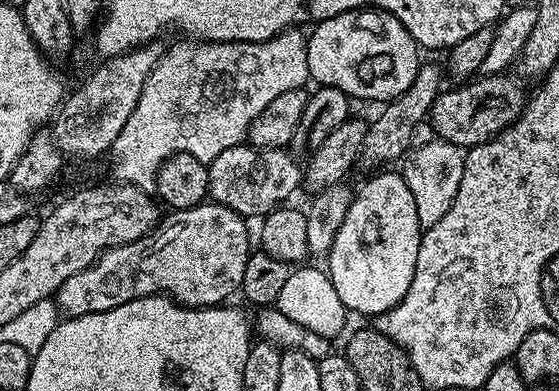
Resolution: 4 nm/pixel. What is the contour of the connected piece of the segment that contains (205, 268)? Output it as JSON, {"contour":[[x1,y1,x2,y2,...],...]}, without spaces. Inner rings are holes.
{"contour":[[204,200,188,210,171,210,168,215,168,218,167,215,160,217,159,225,151,233,141,236,141,240,106,250,99,261,77,272,77,276,69,276,69,280,61,284,57,295,60,311,68,318,76,318,109,312,113,308,121,308,121,304,129,304,129,300,154,294,173,298,180,306,218,306,226,303,230,299,227,297,240,289,246,262,253,253,251,238,247,235,248,223,243,215,210,200]]}

